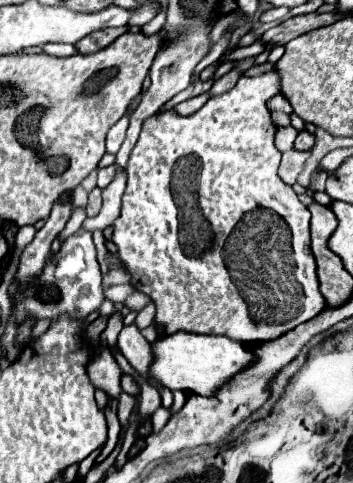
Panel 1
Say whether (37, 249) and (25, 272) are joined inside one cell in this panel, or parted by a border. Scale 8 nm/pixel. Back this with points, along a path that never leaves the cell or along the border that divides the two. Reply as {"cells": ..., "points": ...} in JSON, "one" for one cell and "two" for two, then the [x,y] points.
{"cells":"one","points":[[37,260]]}

